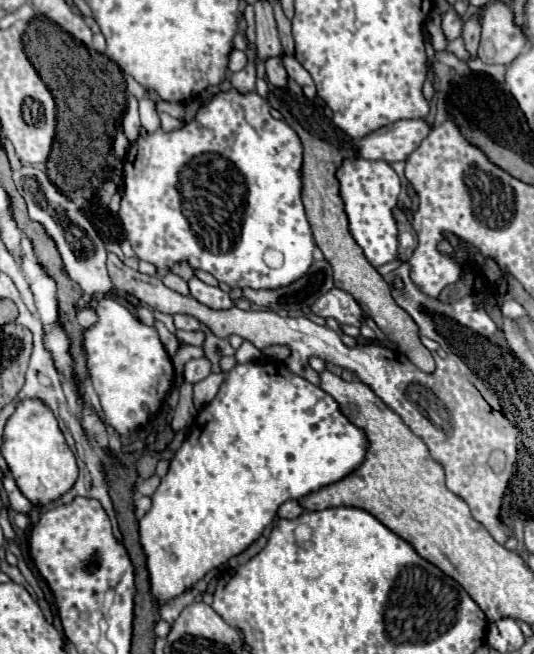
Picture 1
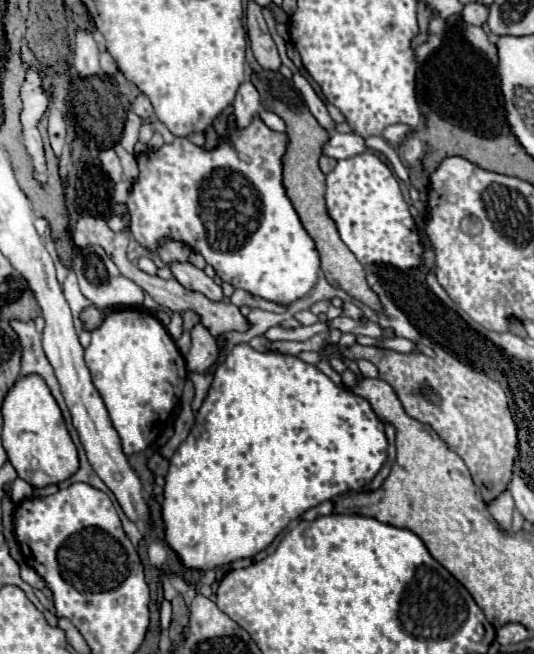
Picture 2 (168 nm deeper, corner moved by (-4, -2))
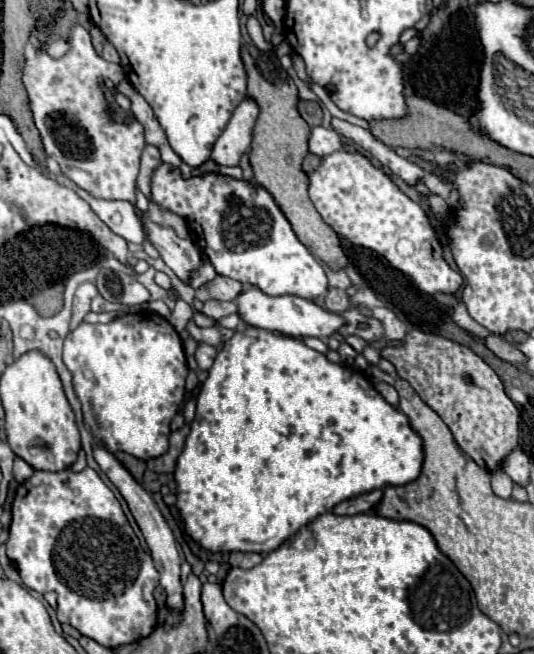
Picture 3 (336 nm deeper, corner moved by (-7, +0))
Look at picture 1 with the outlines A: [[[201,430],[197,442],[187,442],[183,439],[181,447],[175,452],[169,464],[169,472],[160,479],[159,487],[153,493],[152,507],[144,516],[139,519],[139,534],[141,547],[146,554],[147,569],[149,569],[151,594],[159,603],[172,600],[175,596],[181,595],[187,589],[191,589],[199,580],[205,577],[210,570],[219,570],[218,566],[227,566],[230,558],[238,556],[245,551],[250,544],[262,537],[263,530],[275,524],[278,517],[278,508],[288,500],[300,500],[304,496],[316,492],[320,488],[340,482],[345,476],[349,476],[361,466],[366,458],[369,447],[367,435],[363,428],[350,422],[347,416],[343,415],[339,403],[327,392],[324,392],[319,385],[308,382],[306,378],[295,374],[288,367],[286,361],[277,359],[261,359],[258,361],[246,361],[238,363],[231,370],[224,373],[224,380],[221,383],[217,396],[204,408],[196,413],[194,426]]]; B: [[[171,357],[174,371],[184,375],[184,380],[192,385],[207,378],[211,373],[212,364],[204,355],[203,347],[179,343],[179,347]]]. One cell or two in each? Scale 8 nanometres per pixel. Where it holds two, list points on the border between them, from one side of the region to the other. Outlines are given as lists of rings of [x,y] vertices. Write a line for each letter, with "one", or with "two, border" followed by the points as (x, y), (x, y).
A: one
B: two, border (204, 355), (190, 358), (184, 364), (182, 373)

